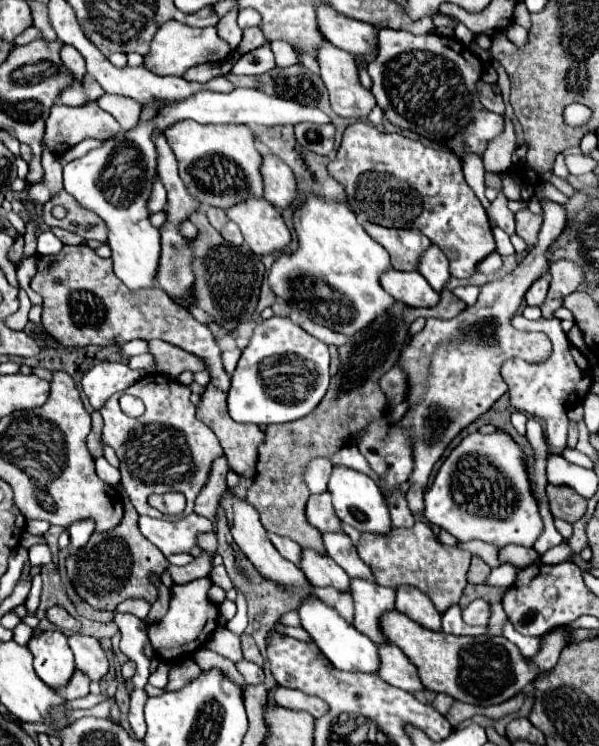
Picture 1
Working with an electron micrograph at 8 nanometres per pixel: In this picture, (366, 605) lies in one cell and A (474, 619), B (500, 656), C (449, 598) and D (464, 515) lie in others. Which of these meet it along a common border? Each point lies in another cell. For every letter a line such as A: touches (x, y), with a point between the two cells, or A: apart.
A: apart
B: touches (382, 627)
C: touches (384, 586)
D: apart

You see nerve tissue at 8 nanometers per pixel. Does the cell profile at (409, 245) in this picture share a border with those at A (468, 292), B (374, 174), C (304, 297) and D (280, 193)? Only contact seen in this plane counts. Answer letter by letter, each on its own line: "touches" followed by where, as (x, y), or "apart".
A: apart
B: touches (400, 228)
C: touches (378, 243)
D: apart

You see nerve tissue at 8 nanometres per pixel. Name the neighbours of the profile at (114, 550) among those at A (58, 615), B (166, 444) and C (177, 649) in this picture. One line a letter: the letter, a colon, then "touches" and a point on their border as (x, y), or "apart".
A: apart
B: touches (132, 505)
C: touches (190, 581)

